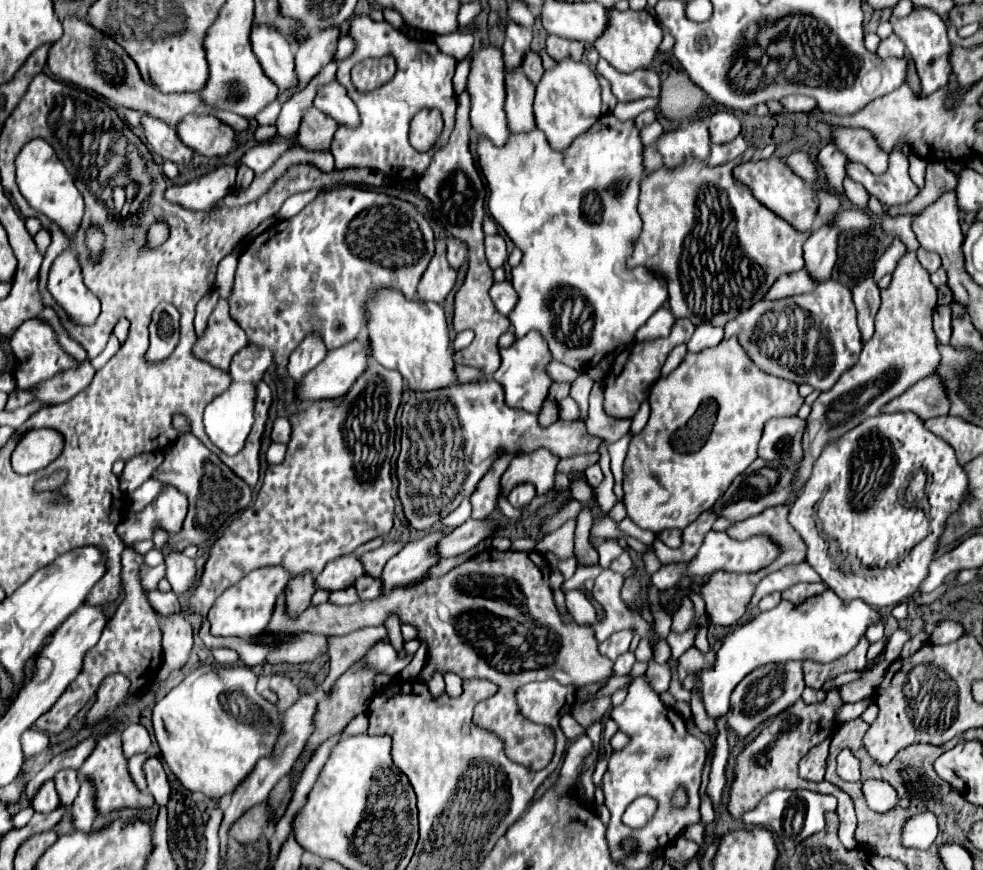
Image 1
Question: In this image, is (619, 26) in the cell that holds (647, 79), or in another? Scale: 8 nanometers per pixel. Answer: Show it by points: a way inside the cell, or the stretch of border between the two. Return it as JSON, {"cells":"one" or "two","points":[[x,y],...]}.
{"cells":"two","points":[[601,59],[607,60],[616,70],[618,70],[618,72],[623,73],[635,72],[639,69],[642,69],[643,67],[649,67]]}

